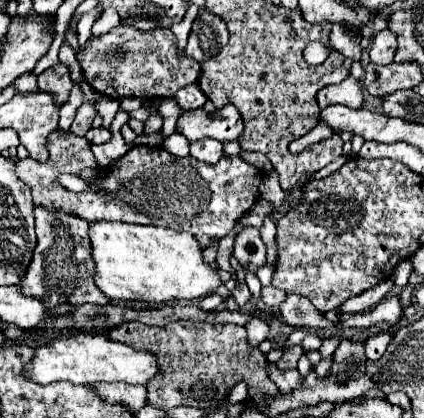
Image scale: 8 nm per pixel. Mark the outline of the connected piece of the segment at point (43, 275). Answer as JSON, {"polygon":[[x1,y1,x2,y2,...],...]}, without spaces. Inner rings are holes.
{"polygon":[[36,207,36,235,38,245,34,249,30,267,26,275,16,285,22,295,38,297,50,309,62,305,82,305,82,303,112,303,94,283,96,267,90,255,92,243,88,237,90,223,82,217,64,213,64,211,50,211,46,207]]}

